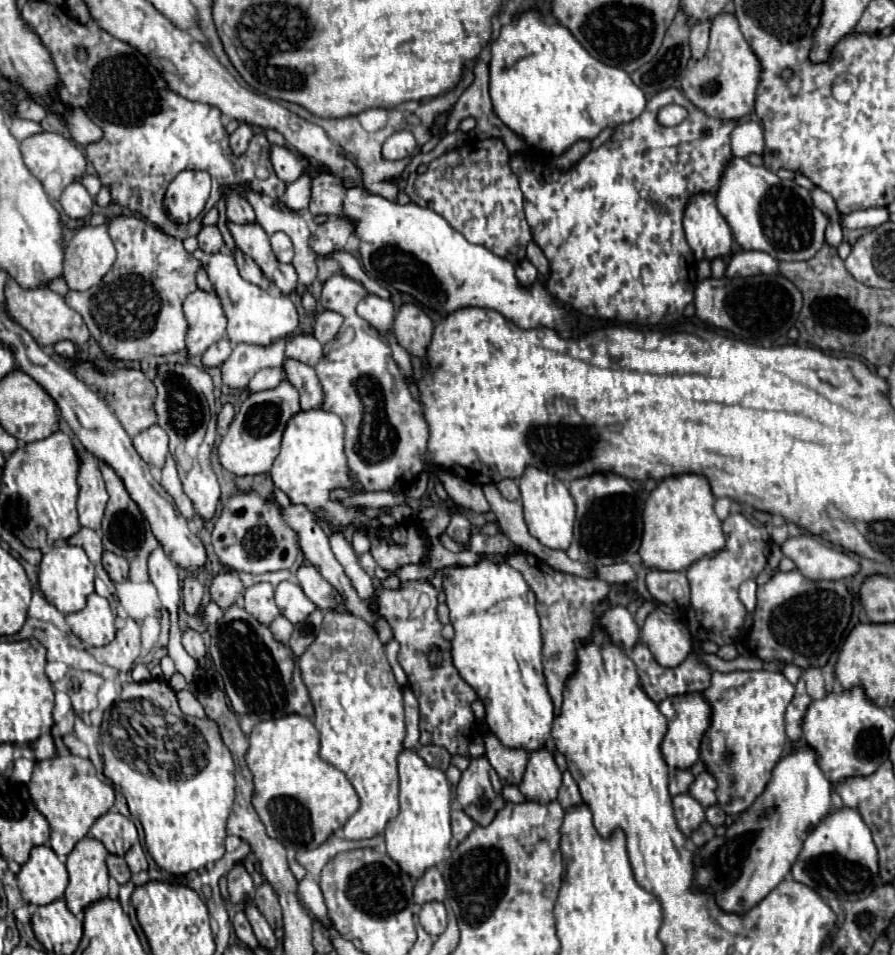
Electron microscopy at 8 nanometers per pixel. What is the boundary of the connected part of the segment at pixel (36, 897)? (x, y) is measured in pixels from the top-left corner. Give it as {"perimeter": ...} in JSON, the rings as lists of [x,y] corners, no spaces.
{"perimeter":[[[45,844],[31,850],[29,860],[17,874],[17,884],[23,900],[35,906],[51,904],[57,898],[63,898],[67,880],[65,864]]]}

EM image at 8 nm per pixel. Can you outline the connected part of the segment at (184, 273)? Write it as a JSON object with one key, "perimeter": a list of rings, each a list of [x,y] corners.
{"perimeter":[[[117,216],[109,222],[109,234],[113,238],[113,244],[117,248],[117,260],[113,268],[105,274],[105,278],[89,288],[87,292],[75,292],[69,290],[65,300],[67,304],[77,310],[91,336],[101,344],[101,348],[119,360],[137,360],[147,356],[161,356],[171,352],[185,350],[185,338],[187,338],[187,320],[183,316],[181,304],[187,298],[187,294],[197,290],[195,274],[201,268],[199,260],[195,260],[185,248],[183,242],[165,234],[163,230],[155,228],[155,224],[147,220],[139,220],[135,216]]]}

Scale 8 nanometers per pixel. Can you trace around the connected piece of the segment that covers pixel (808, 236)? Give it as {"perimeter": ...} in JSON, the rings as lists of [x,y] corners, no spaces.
{"perimeter":[[[731,158],[725,164],[717,188],[717,208],[733,230],[743,250],[767,252],[775,260],[809,260],[823,246],[827,218],[811,202],[805,188],[793,180],[781,180],[765,166],[751,166],[743,158]]]}

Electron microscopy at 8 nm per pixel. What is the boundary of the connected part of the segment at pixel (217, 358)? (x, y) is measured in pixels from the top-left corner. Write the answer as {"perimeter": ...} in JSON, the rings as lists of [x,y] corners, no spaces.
{"perimeter":[[[223,338],[223,340],[219,340],[219,342],[215,342],[213,346],[209,346],[207,348],[207,352],[201,356],[201,362],[203,362],[203,366],[207,366],[207,368],[211,368],[211,366],[221,366],[225,360],[227,360],[227,356],[231,354],[231,342],[227,340],[227,338]]]}

